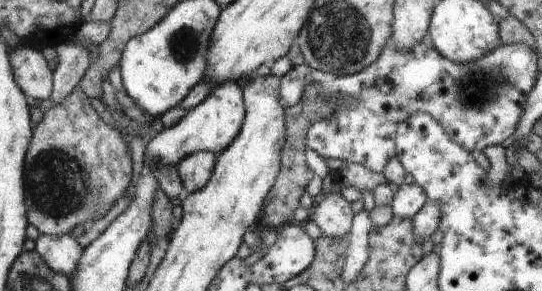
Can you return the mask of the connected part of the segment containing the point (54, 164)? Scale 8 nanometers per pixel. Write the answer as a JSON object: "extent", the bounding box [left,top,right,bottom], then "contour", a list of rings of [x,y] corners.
{"extent":[23,87,136,236],"contour":[[[75,87],[61,103],[44,112],[41,123],[33,133],[33,141],[25,153],[23,169],[23,193],[27,221],[39,230],[40,234],[61,236],[69,234],[73,227],[86,229],[95,221],[105,217],[109,209],[127,193],[133,181],[133,166],[136,157],[130,155],[121,131],[104,123],[93,109],[90,98]]]}

